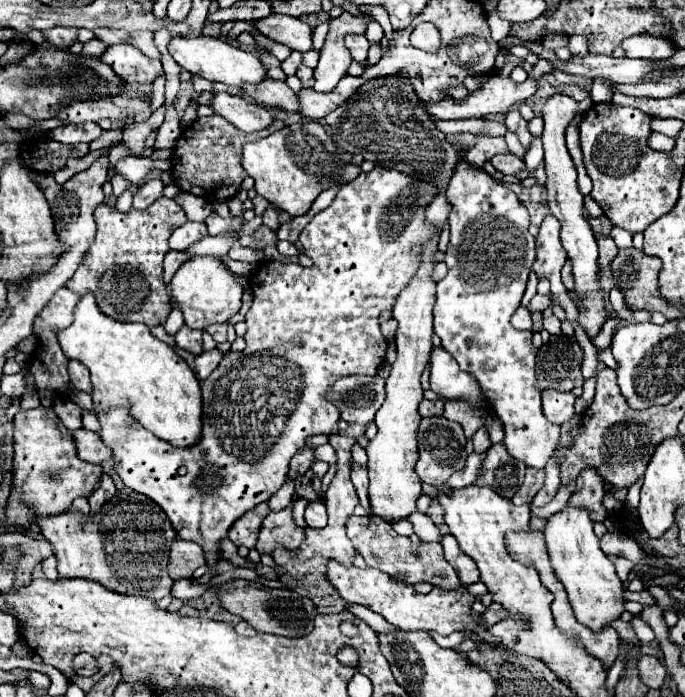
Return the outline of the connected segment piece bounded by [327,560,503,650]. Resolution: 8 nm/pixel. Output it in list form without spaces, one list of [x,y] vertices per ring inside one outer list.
[[[327,562],[327,580],[335,586],[339,596],[347,600],[349,604],[361,604],[371,608],[373,612],[381,614],[389,624],[403,628],[403,630],[427,630],[427,632],[439,632],[443,636],[449,636],[455,630],[473,630],[479,634],[479,640],[493,644],[495,648],[503,650],[499,646],[499,640],[485,634],[485,626],[475,626],[479,622],[479,614],[471,610],[471,604],[475,598],[465,590],[465,586],[457,590],[441,590],[433,588],[429,594],[417,592],[411,584],[397,582],[393,576],[379,572],[375,568],[357,568],[357,566],[341,566],[341,562]]]

